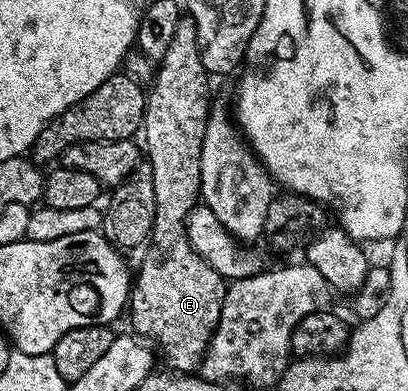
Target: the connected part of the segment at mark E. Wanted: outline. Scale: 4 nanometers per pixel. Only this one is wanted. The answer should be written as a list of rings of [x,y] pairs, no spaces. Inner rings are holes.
[[[182,16],[176,25],[175,36],[172,36],[166,55],[156,67],[145,99],[143,150],[155,180],[154,228],[147,256],[141,266],[136,267],[135,281],[132,283],[127,303],[128,317],[133,317],[132,329],[138,335],[141,333],[143,337],[150,338],[159,354],[161,349],[161,354],[169,365],[166,367],[173,372],[193,372],[200,367],[201,357],[204,356],[211,336],[219,324],[227,289],[226,279],[209,266],[203,256],[197,254],[186,234],[189,213],[198,205],[201,196],[201,149],[211,109],[209,82],[211,75],[203,68],[203,60],[199,56],[199,40],[193,19]]]

